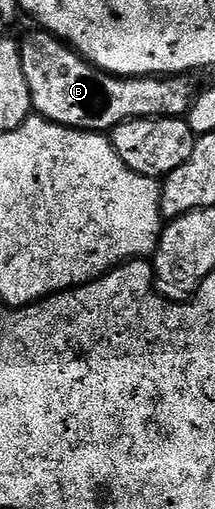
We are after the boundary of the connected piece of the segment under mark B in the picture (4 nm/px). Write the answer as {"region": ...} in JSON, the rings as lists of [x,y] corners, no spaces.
{"region":[[[37,30],[31,36],[21,37],[20,43],[22,46],[22,61],[24,62],[24,78],[28,78],[28,90],[30,91],[30,102],[33,111],[39,116],[43,116],[45,120],[50,120],[53,124],[59,124],[65,128],[78,128],[82,132],[101,132],[103,134],[109,133],[111,128],[118,124],[123,124],[129,120],[136,118],[156,118],[157,116],[176,116],[179,118],[185,117],[189,113],[191,104],[196,99],[196,88],[189,84],[189,79],[181,76],[114,76],[110,72],[101,72],[99,68],[89,64],[85,58],[78,55],[73,48],[64,40],[59,40],[58,37],[45,30]]]}

